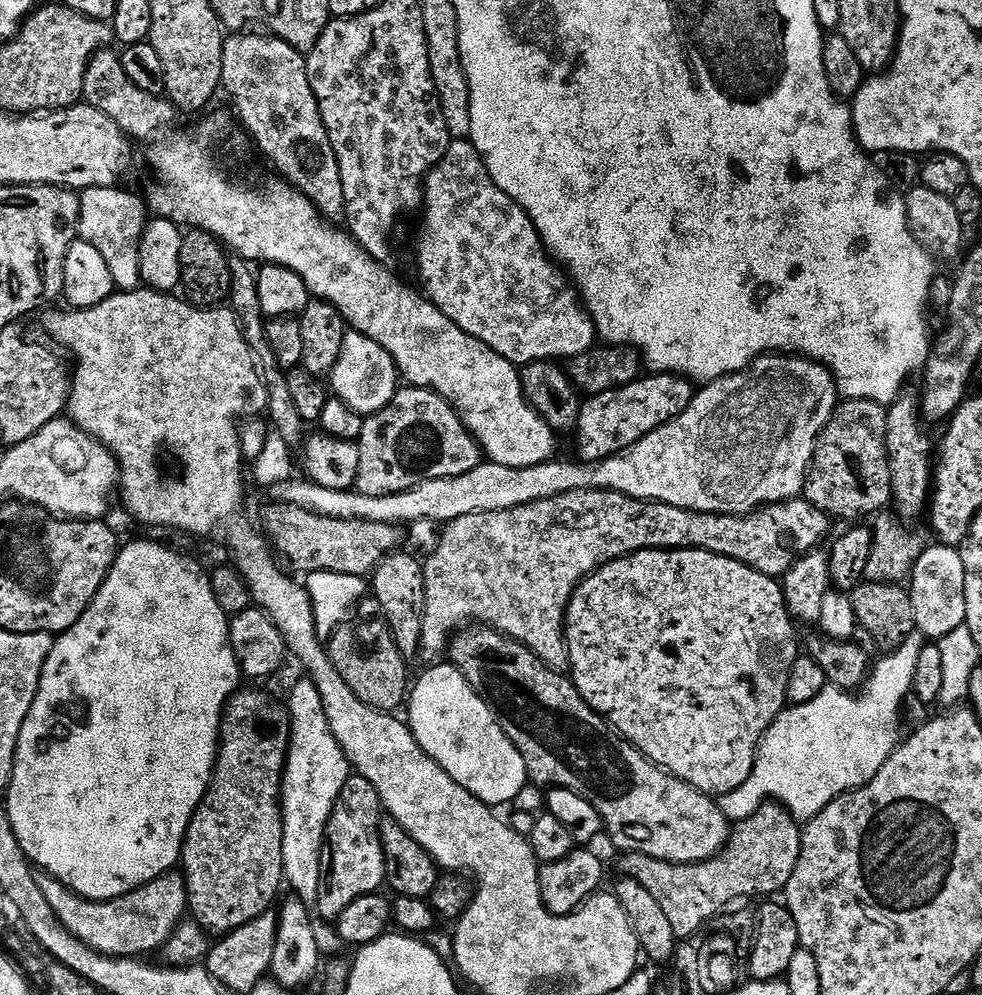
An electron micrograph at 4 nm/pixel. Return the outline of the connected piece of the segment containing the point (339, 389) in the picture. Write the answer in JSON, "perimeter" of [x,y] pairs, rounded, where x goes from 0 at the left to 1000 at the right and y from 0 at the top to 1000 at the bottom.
{"perimeter":[[[355,332],[348,344],[348,356],[344,356],[344,368],[340,368],[336,379],[337,397],[374,420],[399,403],[404,389],[405,375],[401,360],[397,360],[397,356],[393,356],[381,340],[373,340],[373,336]]]}

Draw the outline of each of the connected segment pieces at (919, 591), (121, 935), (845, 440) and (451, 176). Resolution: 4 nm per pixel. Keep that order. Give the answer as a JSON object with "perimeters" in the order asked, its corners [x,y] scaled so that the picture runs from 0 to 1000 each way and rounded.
{"perimeters":[[[[956,545],[950,546],[950,551],[945,551],[936,556],[933,567],[929,570],[927,580],[927,594],[929,608],[931,609],[931,625],[933,634],[938,635],[946,644],[954,645],[969,633],[975,633],[984,621],[984,573],[982,572],[981,558],[973,550]]],[[[179,874],[115,905],[90,905],[48,878],[38,879],[37,885],[39,894],[43,894],[47,907],[51,907],[51,915],[55,915],[63,931],[71,935],[74,943],[92,951],[97,957],[103,957],[105,961],[147,963],[150,957],[162,958],[179,930],[192,920],[191,891],[186,879]]],[[[859,402],[852,405],[845,424],[837,432],[827,457],[827,469],[819,485],[818,502],[825,504],[845,521],[872,525],[875,519],[887,520],[905,510],[906,472],[902,452],[903,409],[885,402]]],[[[460,141],[452,158],[433,177],[431,217],[432,226],[424,241],[424,269],[435,301],[458,324],[470,328],[475,336],[487,340],[487,344],[526,368],[549,362],[577,364],[608,349],[607,325],[599,317],[581,280],[562,260],[536,211],[507,191],[487,151],[477,141]]]]}

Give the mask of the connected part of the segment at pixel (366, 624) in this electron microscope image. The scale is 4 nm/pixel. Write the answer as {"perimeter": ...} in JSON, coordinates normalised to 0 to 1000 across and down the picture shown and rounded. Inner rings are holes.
{"perimeter":[[[383,618],[384,620],[365,619],[342,630],[342,634],[338,636],[332,647],[334,660],[340,665],[344,677],[348,677],[352,689],[356,689],[356,693],[360,693],[363,701],[369,706],[373,706],[373,710],[384,712],[386,716],[402,717],[404,715],[402,712],[410,713],[412,711],[413,701],[418,695],[416,664],[405,653],[394,623],[386,618]]]}

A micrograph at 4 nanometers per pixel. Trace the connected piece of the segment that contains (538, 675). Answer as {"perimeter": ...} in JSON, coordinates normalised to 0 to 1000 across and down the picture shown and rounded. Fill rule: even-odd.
{"perimeter":[[[477,629],[465,635],[457,646],[454,659],[458,666],[471,677],[475,685],[479,685],[479,689],[483,689],[485,696],[501,711],[501,717],[505,719],[505,724],[511,730],[515,742],[519,742],[519,746],[523,746],[523,750],[527,754],[527,758],[532,758],[532,766],[536,766],[539,785],[546,790],[575,792],[593,802],[597,802],[597,806],[601,806],[601,810],[605,810],[605,814],[609,814],[609,818],[615,827],[617,840],[623,843],[625,851],[631,852],[630,855],[632,857],[649,856],[650,858],[658,858],[667,864],[677,864],[683,868],[710,868],[716,864],[722,864],[725,860],[733,859],[733,856],[737,853],[737,849],[741,846],[743,826],[735,818],[732,807],[726,801],[722,800],[720,796],[713,796],[707,790],[703,790],[699,786],[691,784],[690,781],[681,780],[676,773],[656,761],[646,749],[641,748],[618,724],[612,722],[592,702],[587,692],[587,688],[582,686],[581,682],[574,675],[565,675],[562,671],[556,670],[536,649],[532,649],[527,644],[521,643],[518,639],[513,639],[496,629]]]}

